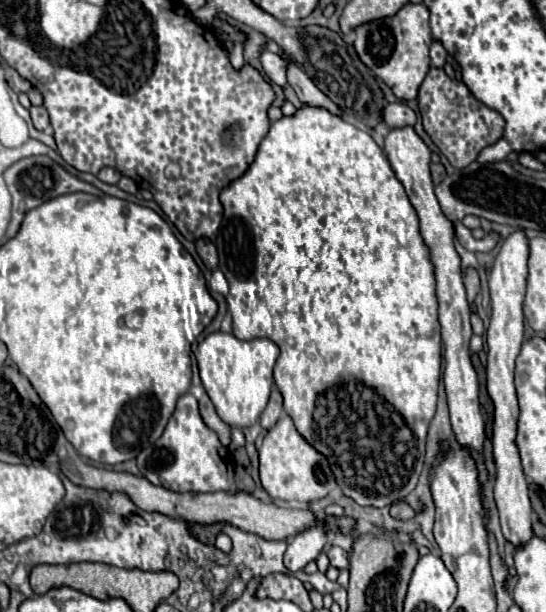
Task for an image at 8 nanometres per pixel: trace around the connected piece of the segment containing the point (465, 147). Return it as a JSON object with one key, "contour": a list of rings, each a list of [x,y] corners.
{"contour":[[[439,67],[429,69],[419,87],[417,103],[423,119],[423,129],[455,169],[471,165],[471,161],[477,159],[477,153],[483,147],[495,143],[505,131],[505,121],[499,111],[489,109],[487,105],[477,101],[465,87],[465,83],[451,79]]]}

